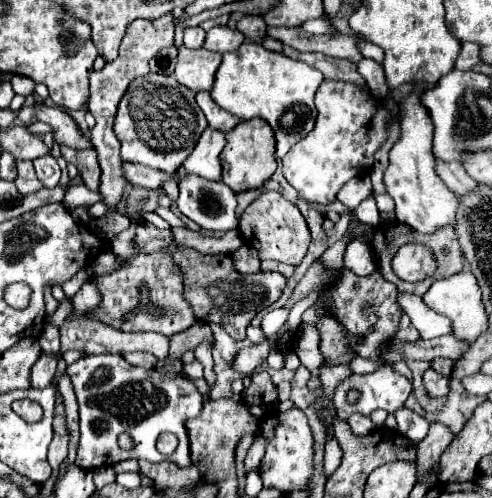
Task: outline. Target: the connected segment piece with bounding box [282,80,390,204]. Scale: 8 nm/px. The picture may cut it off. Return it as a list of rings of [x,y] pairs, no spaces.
[[[324,80],[316,92],[316,110],[318,110],[318,118],[316,118],[316,128],[304,136],[284,158],[282,158],[282,166],[284,166],[284,176],[286,180],[300,192],[300,196],[308,202],[316,202],[316,204],[330,204],[338,190],[354,176],[366,174],[372,164],[374,164],[374,152],[380,148],[380,144],[386,140],[386,126],[390,122],[390,116],[386,114],[386,110],[382,108],[380,102],[376,102],[374,98],[366,98],[366,94],[362,94],[360,88],[348,84],[348,82],[336,82],[336,80]]]

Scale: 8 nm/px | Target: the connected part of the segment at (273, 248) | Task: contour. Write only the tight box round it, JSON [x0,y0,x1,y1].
[238,192,310,266]

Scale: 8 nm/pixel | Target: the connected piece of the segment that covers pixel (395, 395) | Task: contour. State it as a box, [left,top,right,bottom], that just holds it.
[334,372,410,420]

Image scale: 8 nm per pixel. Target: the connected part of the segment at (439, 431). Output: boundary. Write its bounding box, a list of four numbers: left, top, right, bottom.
[418,424,454,482]

